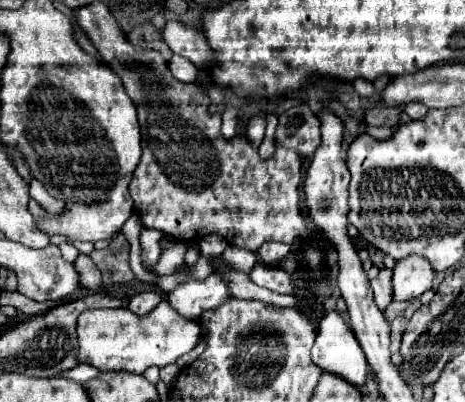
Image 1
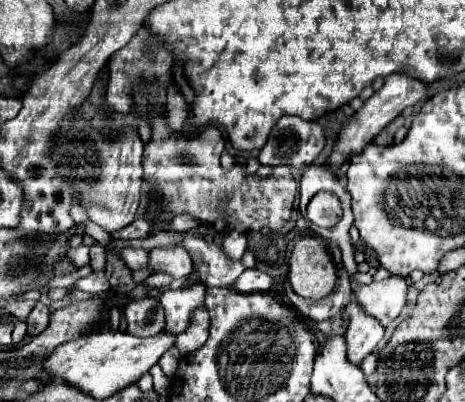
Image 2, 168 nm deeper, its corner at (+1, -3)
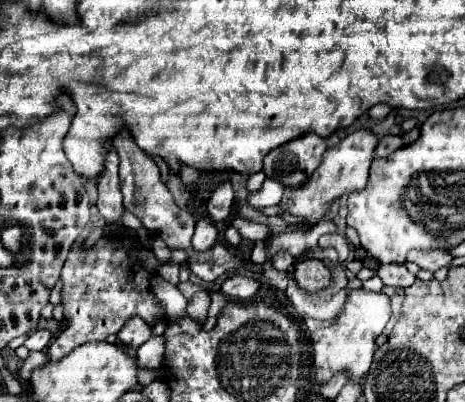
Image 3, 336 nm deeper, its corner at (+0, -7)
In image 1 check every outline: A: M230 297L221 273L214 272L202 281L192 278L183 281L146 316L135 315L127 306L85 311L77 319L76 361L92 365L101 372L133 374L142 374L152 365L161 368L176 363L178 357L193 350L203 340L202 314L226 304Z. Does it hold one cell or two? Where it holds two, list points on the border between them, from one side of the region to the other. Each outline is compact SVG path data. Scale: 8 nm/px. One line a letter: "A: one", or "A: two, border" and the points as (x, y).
A: two, border (165, 300), (183, 316), (199, 320)

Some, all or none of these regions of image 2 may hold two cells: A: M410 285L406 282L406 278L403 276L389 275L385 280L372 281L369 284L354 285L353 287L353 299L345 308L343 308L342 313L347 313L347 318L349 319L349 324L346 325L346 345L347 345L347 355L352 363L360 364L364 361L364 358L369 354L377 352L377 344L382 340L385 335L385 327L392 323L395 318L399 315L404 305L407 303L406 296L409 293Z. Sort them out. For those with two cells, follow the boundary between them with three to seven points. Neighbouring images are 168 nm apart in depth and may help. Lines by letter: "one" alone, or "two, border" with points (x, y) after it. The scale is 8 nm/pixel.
A: two, border (353, 298), (369, 313), (385, 326)

